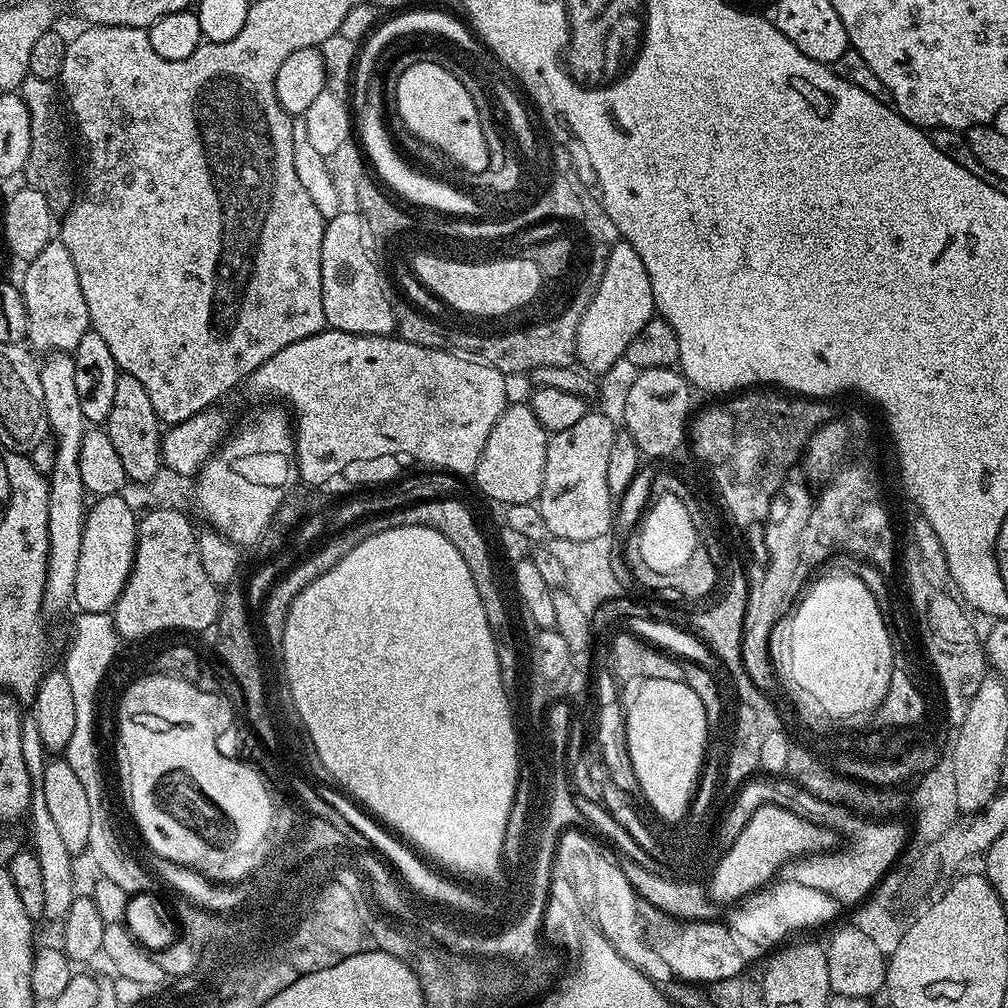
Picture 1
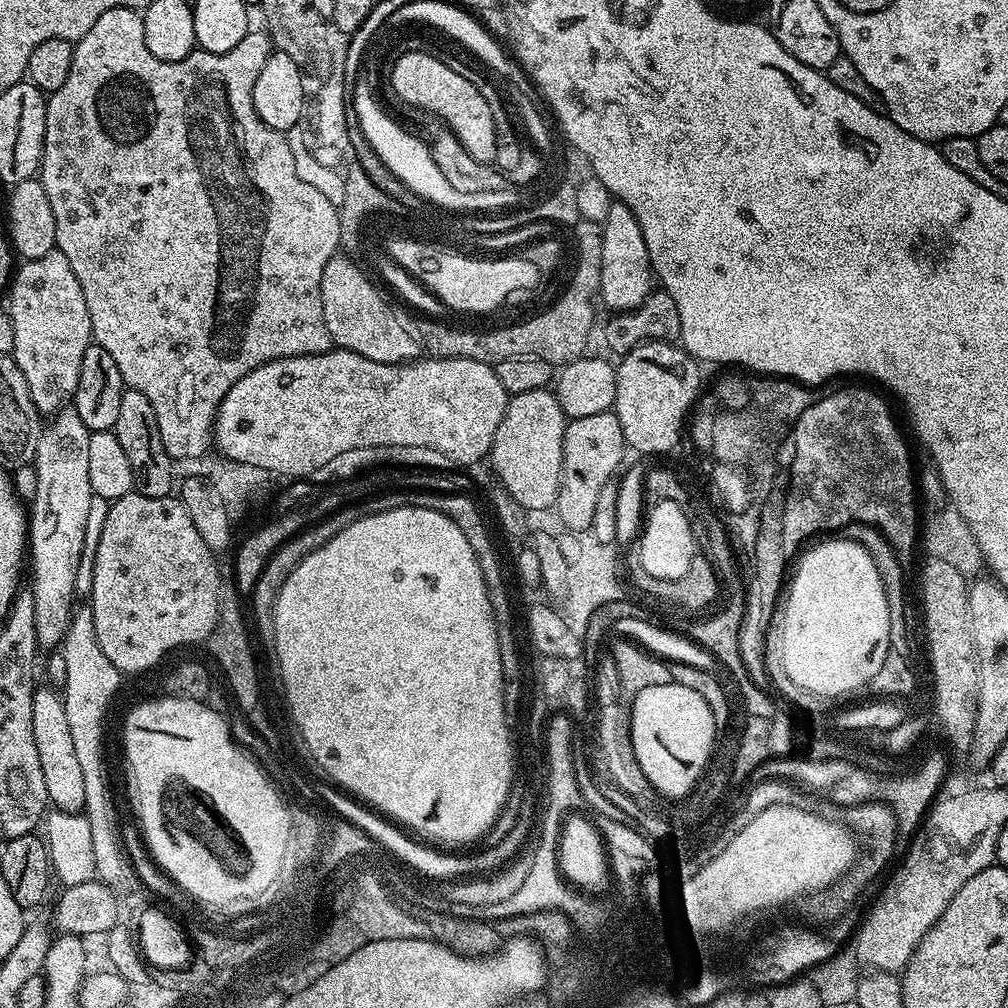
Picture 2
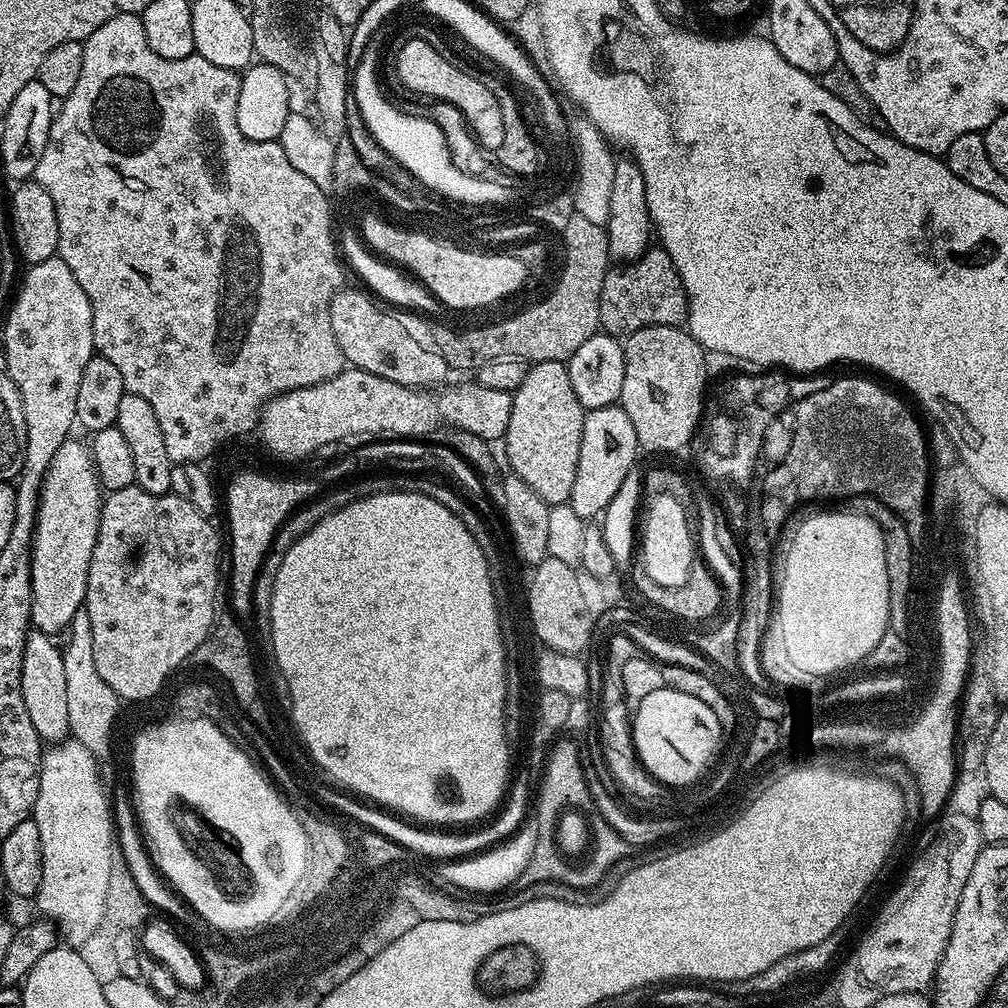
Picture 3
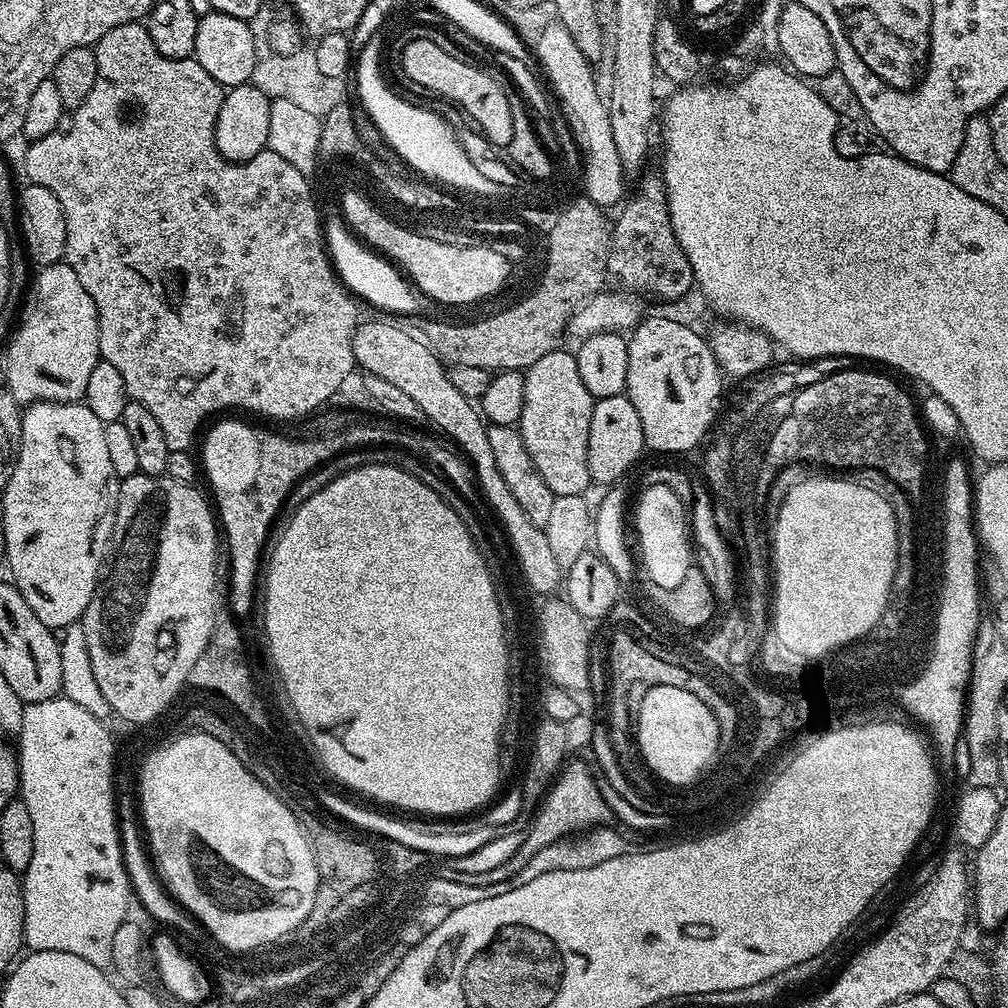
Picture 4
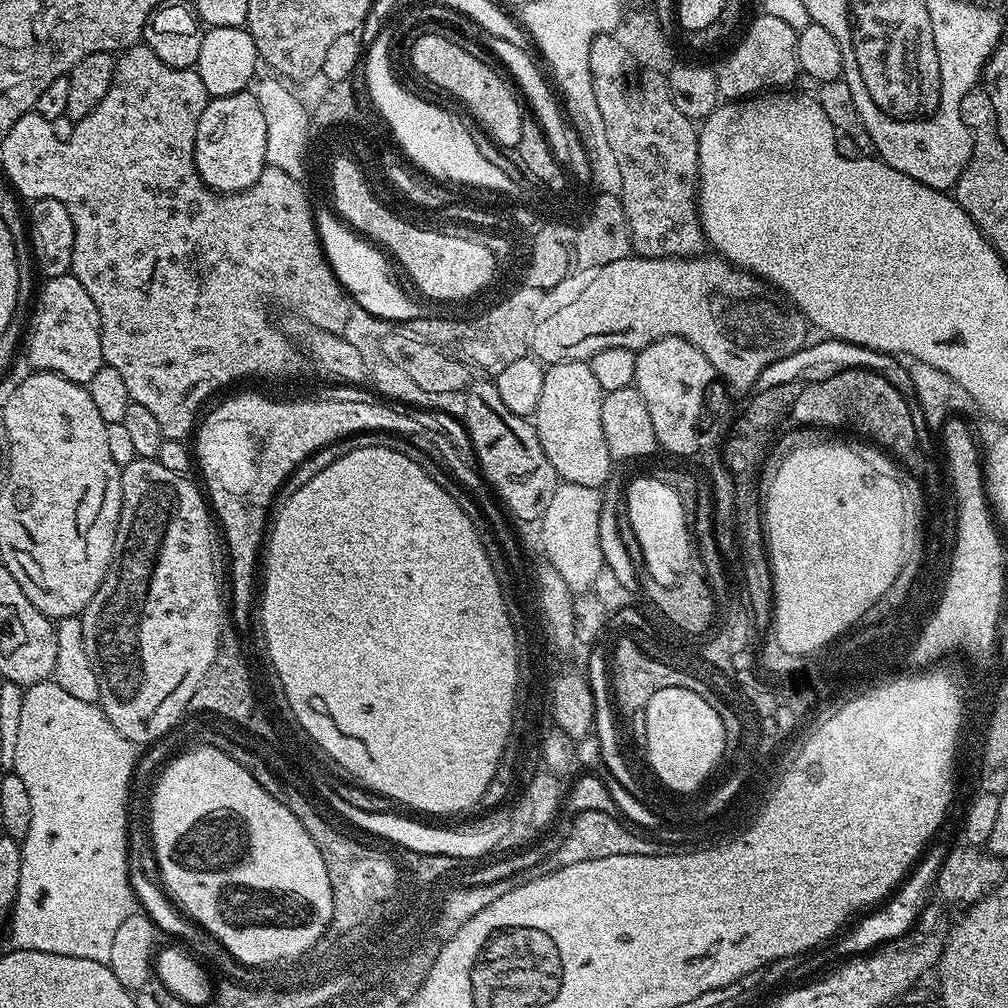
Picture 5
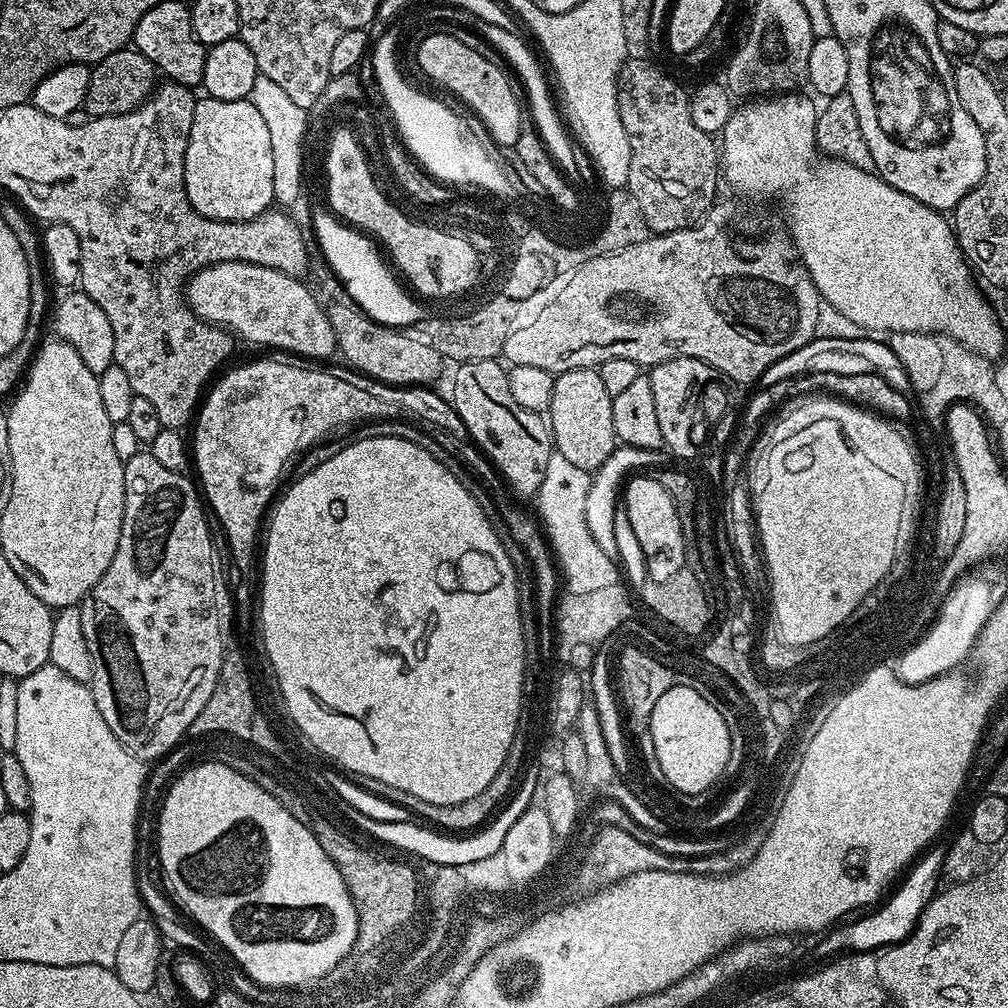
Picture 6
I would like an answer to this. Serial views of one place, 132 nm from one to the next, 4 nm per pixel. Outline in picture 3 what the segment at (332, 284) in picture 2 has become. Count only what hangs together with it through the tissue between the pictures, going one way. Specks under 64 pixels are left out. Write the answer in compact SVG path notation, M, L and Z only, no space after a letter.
M343 287L331 299L330 322L339 349L351 367L409 388L432 388L445 381L443 379L450 374L450 369L442 356L419 347L417 341L410 338L403 319L384 312L369 293L348 287Z

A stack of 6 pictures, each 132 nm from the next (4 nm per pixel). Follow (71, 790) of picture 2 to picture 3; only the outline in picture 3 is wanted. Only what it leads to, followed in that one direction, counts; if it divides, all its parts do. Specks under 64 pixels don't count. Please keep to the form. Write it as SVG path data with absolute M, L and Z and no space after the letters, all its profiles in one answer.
M32 630L25 635L24 647L20 653L20 681L22 698L34 730L38 730L41 741L59 742L69 735L70 714L66 707L66 666L64 653L51 635Z

